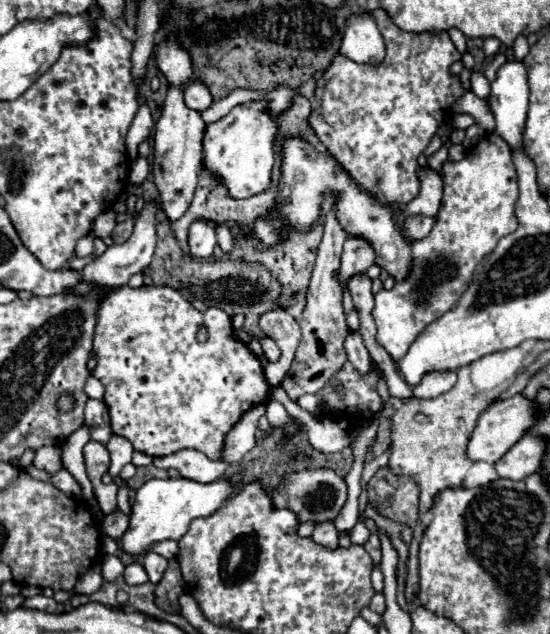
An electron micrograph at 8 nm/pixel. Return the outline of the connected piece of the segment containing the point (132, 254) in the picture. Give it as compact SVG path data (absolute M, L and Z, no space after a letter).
M146 202L144 204L144 210L140 212L140 216L136 220L134 232L128 238L128 242L126 244L120 244L120 246L118 244L112 244L100 258L96 258L94 262L86 264L84 270L82 270L84 280L94 282L96 286L118 288L118 286L124 286L132 274L142 272L150 264L150 258L152 258L154 246L156 246L156 224L158 224L156 222L156 214L158 214L158 202Z

